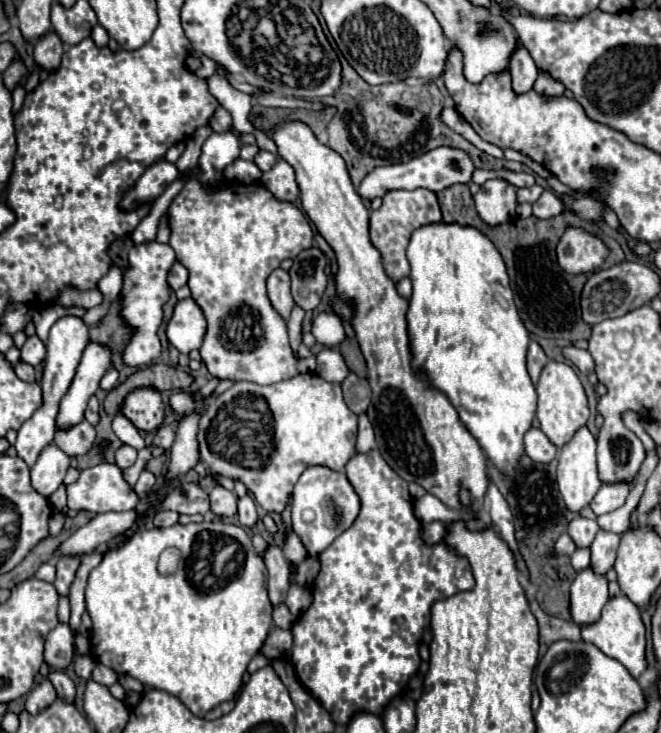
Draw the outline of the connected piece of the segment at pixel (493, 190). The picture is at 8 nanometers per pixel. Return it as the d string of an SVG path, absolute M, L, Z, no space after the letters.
M503 179L485 181L479 193L475 195L475 209L479 217L491 227L513 221L517 217L515 207L517 207L515 187Z

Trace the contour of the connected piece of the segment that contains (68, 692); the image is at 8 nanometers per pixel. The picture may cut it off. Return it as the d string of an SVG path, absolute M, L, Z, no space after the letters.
M51 671L49 681L55 685L59 699L63 699L67 703L75 701L75 683L65 675L65 671Z

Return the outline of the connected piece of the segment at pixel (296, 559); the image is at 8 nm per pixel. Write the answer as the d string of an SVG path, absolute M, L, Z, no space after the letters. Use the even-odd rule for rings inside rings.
M293 531L287 533L287 541L285 541L285 545L283 545L283 553L285 553L285 557L287 557L293 565L299 565L299 563L307 557L307 551L305 551L301 539L299 539Z

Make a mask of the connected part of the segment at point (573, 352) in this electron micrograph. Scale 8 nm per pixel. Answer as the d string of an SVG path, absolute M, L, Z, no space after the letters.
M567 347L563 353L565 353L565 357L567 357L583 375L593 373L595 361L593 361L593 357L591 357L589 351L583 351L583 349L577 349L577 347Z

